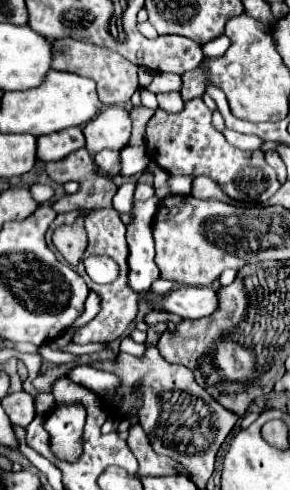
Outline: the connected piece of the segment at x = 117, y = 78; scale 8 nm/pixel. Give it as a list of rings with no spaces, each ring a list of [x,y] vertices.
[[[63,37],[63,39],[51,39],[51,55],[53,55],[51,69],[91,77],[97,83],[97,93],[99,93],[103,105],[123,105],[125,101],[131,99],[133,91],[139,87],[137,65],[133,65],[129,59],[125,59],[123,55],[119,55],[117,51],[111,51],[107,47]]]

